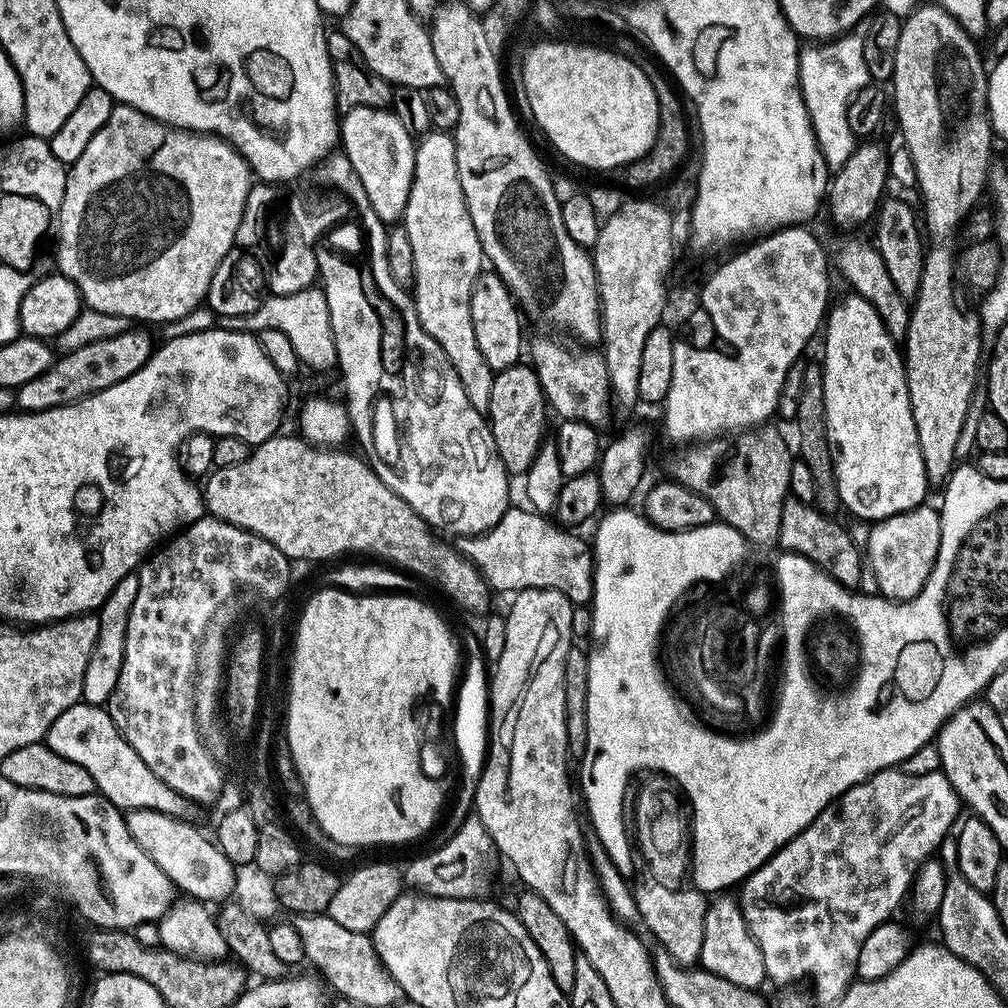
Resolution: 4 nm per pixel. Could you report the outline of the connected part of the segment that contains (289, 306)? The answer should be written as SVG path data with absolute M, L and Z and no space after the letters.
M323 287L303 288L289 296L269 295L263 306L250 318L250 324L253 324L251 327L256 330L261 328L282 330L282 334L290 338L305 369L313 368L316 372L324 372L327 368L337 367L334 334L330 330L330 306L326 306Z

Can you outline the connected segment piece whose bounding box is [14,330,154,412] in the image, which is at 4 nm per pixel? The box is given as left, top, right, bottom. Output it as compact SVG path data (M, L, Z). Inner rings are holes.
M135 330L123 332L114 338L90 342L90 346L81 346L73 352L63 353L52 363L50 370L46 370L46 374L15 389L15 407L21 412L41 412L93 396L95 392L101 392L130 378L130 374L137 372L152 357L153 351L154 343L152 344L151 338L146 333Z

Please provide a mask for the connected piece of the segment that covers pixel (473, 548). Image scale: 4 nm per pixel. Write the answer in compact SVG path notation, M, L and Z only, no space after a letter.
M524 506L509 507L489 532L463 537L458 550L480 571L489 589L515 594L527 588L553 588L566 594L573 605L587 605L592 598L592 545L575 536L575 531L548 519Z

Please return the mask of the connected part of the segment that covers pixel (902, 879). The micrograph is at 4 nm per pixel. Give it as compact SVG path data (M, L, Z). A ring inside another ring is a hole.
M899 767L883 768L882 771L876 772L868 780L858 782L853 788L843 792L837 800L827 804L822 810L822 814L818 814L818 818L814 818L814 822L810 822L810 826L806 830L800 831L786 846L776 851L762 867L752 872L739 887L740 909L752 937L758 942L759 949L762 950L765 977L770 982L772 980L780 985L778 987L786 988L795 985L792 983L808 975L812 979L813 989L811 988L811 991L814 993L815 1003L835 1006L844 997L845 990L854 983L858 950L862 946L862 942L866 942L866 934L870 934L870 930L874 930L879 924L885 923L891 917L888 915L900 903L905 903L920 865L939 849L941 842L953 831L958 820L956 815L959 814L960 808L962 809L962 801L943 772L937 771L925 776L915 776L902 772Z

